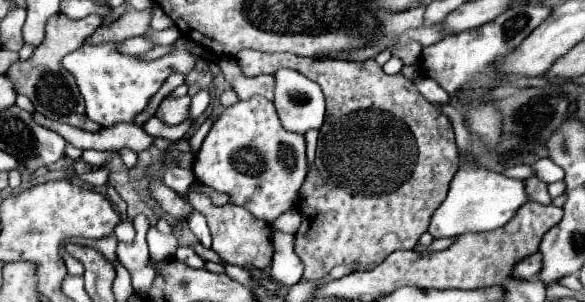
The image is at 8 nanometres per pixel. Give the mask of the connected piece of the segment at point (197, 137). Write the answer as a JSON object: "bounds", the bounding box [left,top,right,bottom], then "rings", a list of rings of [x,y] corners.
{"bounds":[190,119,214,153],"rings":[[[206,119],[206,121],[204,121],[200,127],[198,127],[198,131],[192,135],[192,139],[190,139],[190,149],[192,149],[192,153],[198,153],[198,151],[200,151],[202,141],[204,141],[206,133],[210,131],[212,123],[214,123],[214,119]]]}

